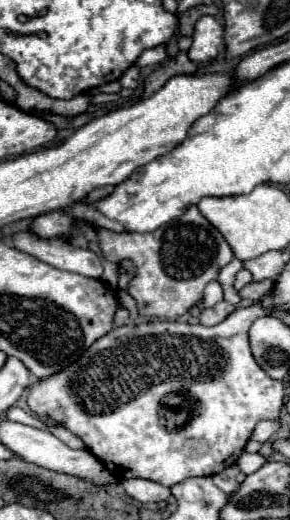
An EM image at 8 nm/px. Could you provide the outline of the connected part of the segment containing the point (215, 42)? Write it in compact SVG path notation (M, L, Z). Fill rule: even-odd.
M201 17L195 23L189 59L195 63L209 63L219 55L221 47L223 47L223 25L215 17Z

